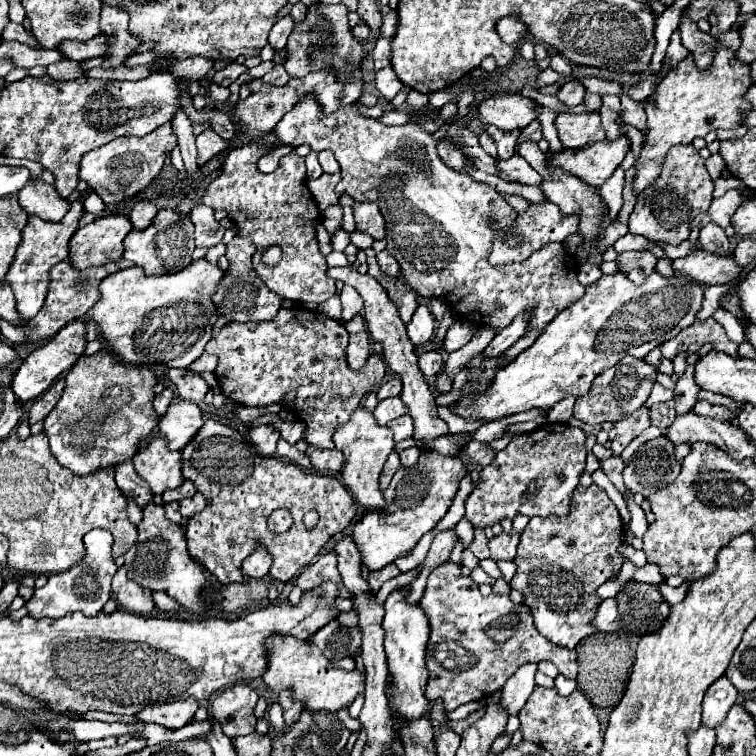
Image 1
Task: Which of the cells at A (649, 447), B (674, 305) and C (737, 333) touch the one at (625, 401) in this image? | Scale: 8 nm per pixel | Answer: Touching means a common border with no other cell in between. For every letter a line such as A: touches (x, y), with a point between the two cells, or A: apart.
A: apart
B: touches (609, 368)
C: apart

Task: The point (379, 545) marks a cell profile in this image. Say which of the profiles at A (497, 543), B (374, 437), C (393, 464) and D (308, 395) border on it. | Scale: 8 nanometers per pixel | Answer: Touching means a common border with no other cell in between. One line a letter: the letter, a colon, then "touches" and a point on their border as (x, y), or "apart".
A: apart
B: touches (380, 508)
C: touches (391, 479)
D: apart

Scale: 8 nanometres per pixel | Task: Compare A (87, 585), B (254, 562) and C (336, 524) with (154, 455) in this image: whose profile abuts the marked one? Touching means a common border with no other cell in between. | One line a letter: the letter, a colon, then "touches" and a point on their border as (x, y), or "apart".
A: apart
B: apart
C: touches (181, 465)

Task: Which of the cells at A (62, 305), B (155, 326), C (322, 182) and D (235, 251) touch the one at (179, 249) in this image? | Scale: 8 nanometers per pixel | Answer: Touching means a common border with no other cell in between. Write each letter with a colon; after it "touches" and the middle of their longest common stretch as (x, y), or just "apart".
A: touches (129, 261)
B: touches (162, 274)
C: apart
D: apart

